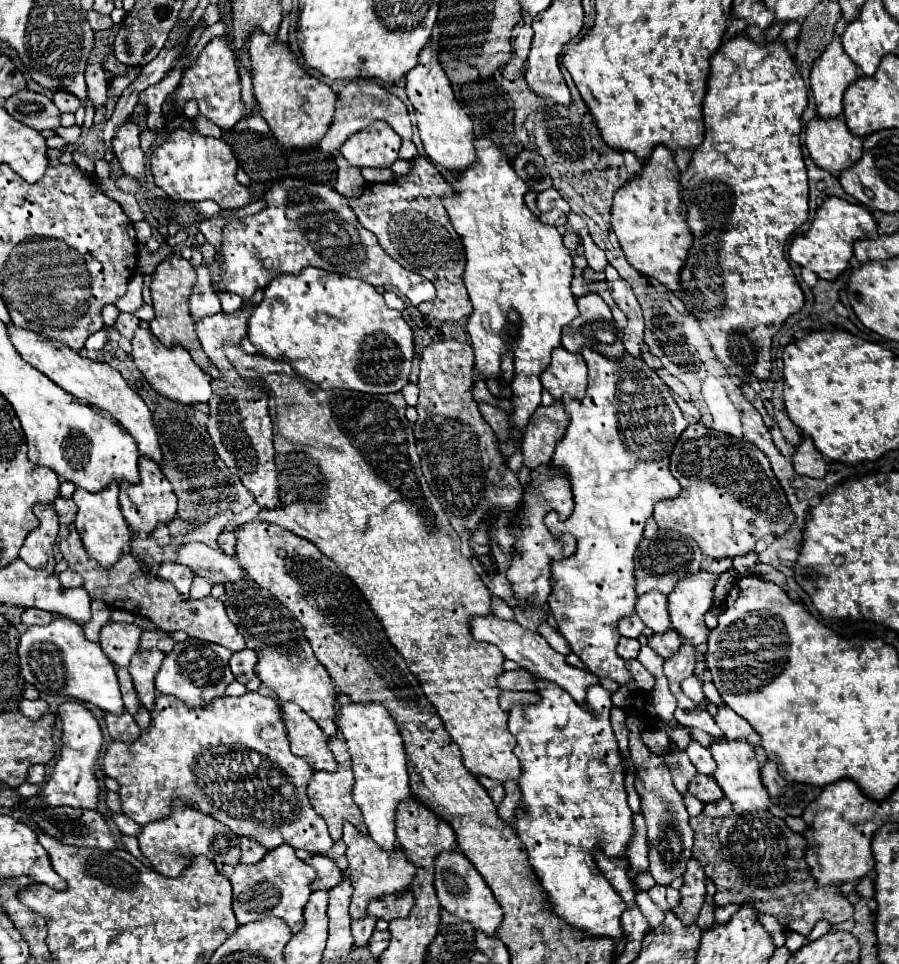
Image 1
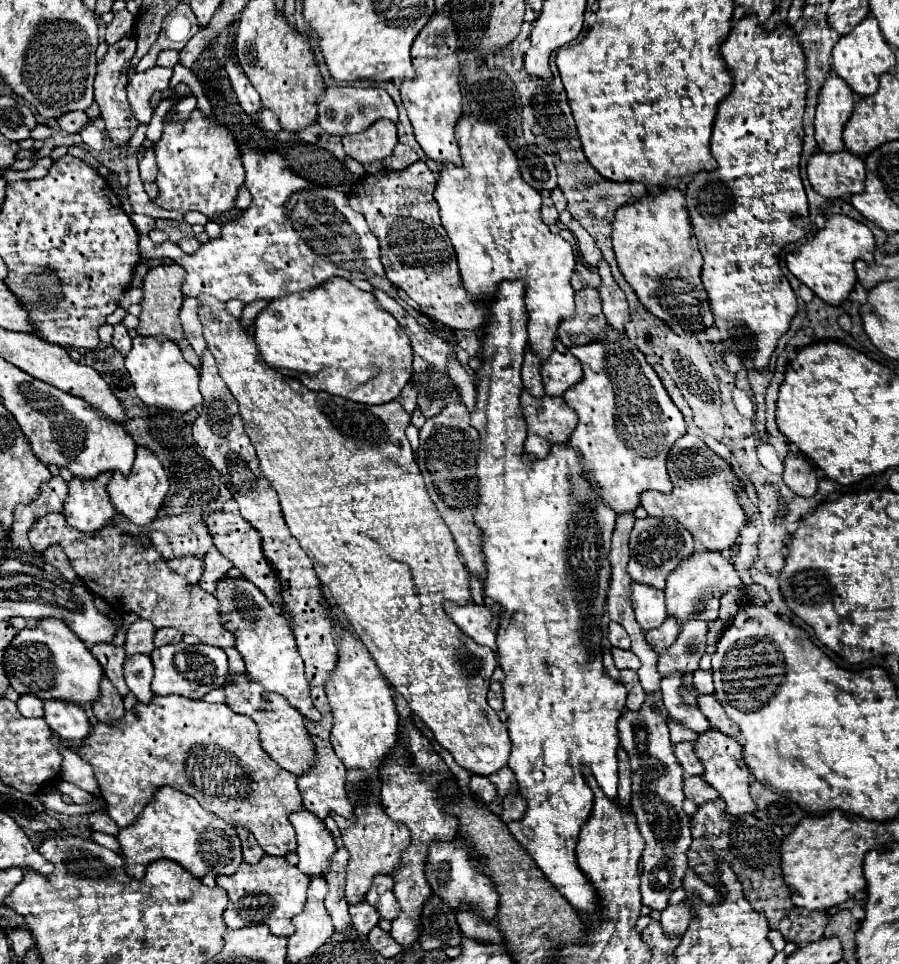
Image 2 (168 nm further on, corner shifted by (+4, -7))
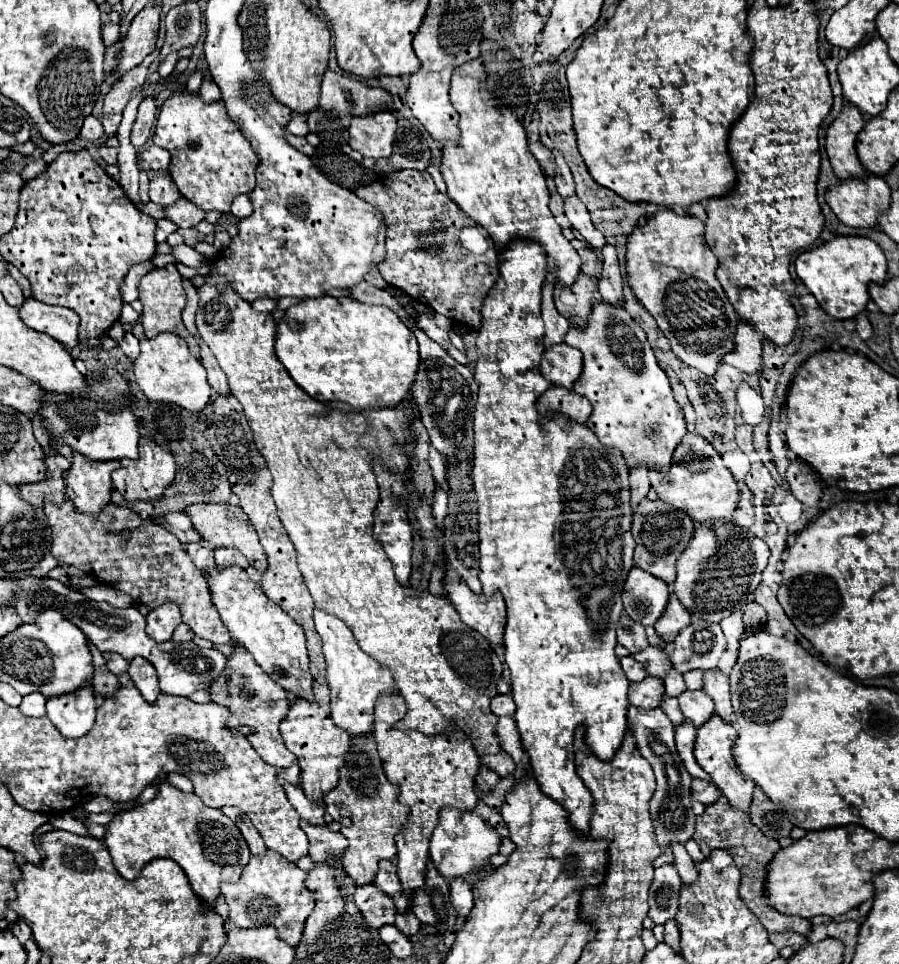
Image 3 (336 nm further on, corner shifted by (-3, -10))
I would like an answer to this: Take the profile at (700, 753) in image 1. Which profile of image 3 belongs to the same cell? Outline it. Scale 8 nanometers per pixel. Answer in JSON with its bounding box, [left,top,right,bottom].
[675,722,711,780]

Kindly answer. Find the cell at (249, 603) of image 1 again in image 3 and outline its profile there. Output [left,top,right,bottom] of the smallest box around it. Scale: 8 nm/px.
[207,566,313,700]

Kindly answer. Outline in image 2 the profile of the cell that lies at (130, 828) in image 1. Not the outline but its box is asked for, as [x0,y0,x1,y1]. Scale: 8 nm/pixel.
[90,813,120,835]

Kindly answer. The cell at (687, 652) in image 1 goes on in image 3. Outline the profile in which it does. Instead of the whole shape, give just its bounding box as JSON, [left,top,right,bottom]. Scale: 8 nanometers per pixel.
[671,620,727,672]

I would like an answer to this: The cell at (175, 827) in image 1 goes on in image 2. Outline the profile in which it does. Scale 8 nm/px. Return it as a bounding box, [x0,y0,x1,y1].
[116,787,242,879]

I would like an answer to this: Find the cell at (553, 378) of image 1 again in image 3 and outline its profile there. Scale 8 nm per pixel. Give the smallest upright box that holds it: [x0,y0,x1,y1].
[541,342,583,390]

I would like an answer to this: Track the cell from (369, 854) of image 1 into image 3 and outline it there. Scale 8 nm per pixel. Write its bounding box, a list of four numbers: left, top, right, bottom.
[325,736,409,886]

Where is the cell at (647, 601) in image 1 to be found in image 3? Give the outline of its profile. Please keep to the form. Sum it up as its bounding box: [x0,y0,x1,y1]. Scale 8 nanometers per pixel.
[621,566,669,626]

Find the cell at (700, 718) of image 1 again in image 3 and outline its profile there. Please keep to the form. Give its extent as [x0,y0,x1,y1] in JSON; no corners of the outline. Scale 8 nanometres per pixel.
[679,690,713,728]

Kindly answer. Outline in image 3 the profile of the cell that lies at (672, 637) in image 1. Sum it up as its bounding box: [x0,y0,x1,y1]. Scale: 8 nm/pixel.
[655,590,691,644]

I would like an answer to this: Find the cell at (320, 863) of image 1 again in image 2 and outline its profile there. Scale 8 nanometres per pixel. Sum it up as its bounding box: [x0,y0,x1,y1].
[290,809,336,877]

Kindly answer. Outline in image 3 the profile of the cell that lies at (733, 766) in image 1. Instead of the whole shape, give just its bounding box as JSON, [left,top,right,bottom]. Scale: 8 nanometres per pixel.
[695,716,755,812]

